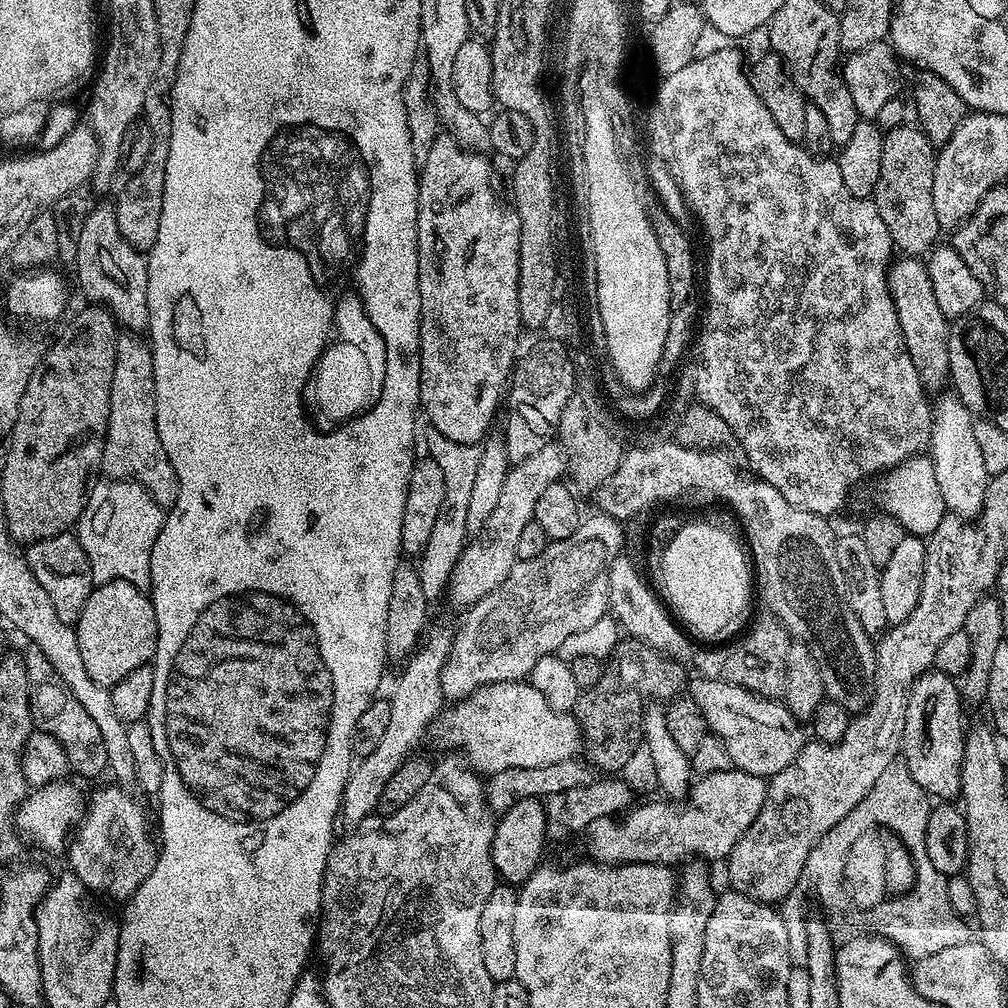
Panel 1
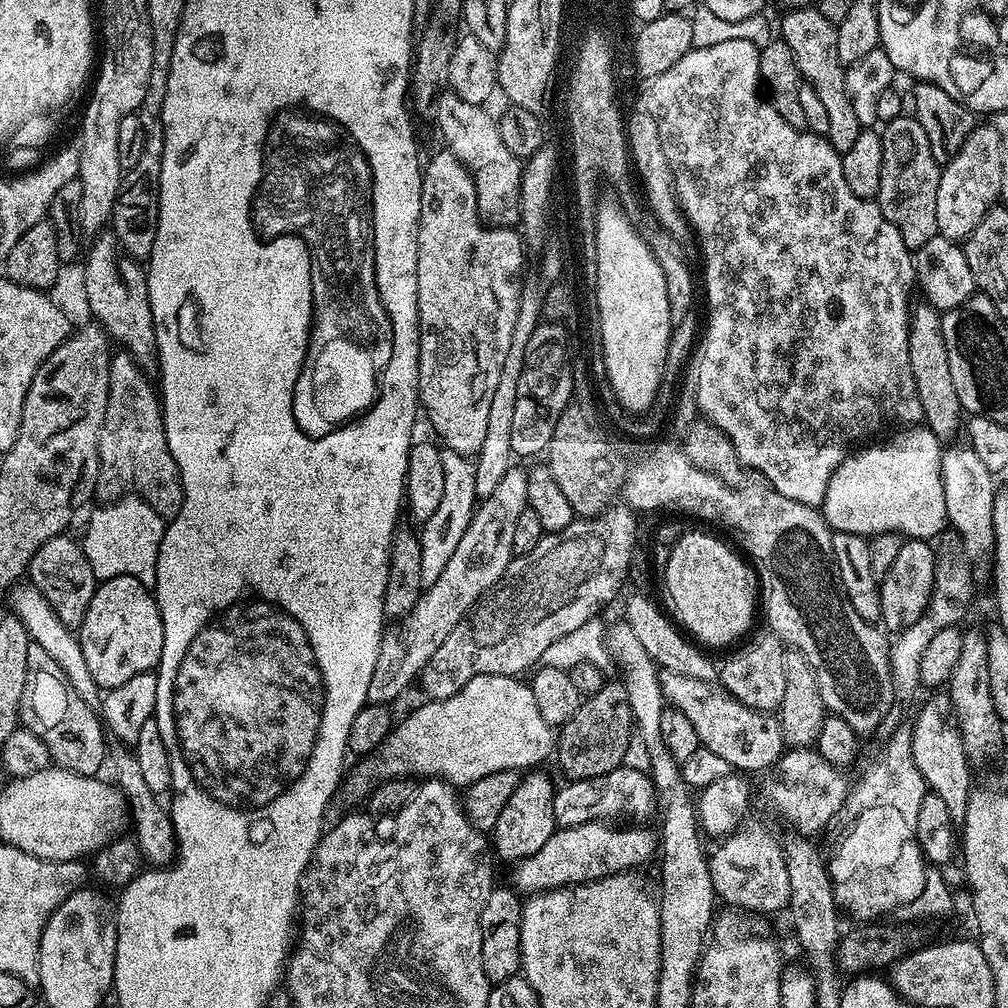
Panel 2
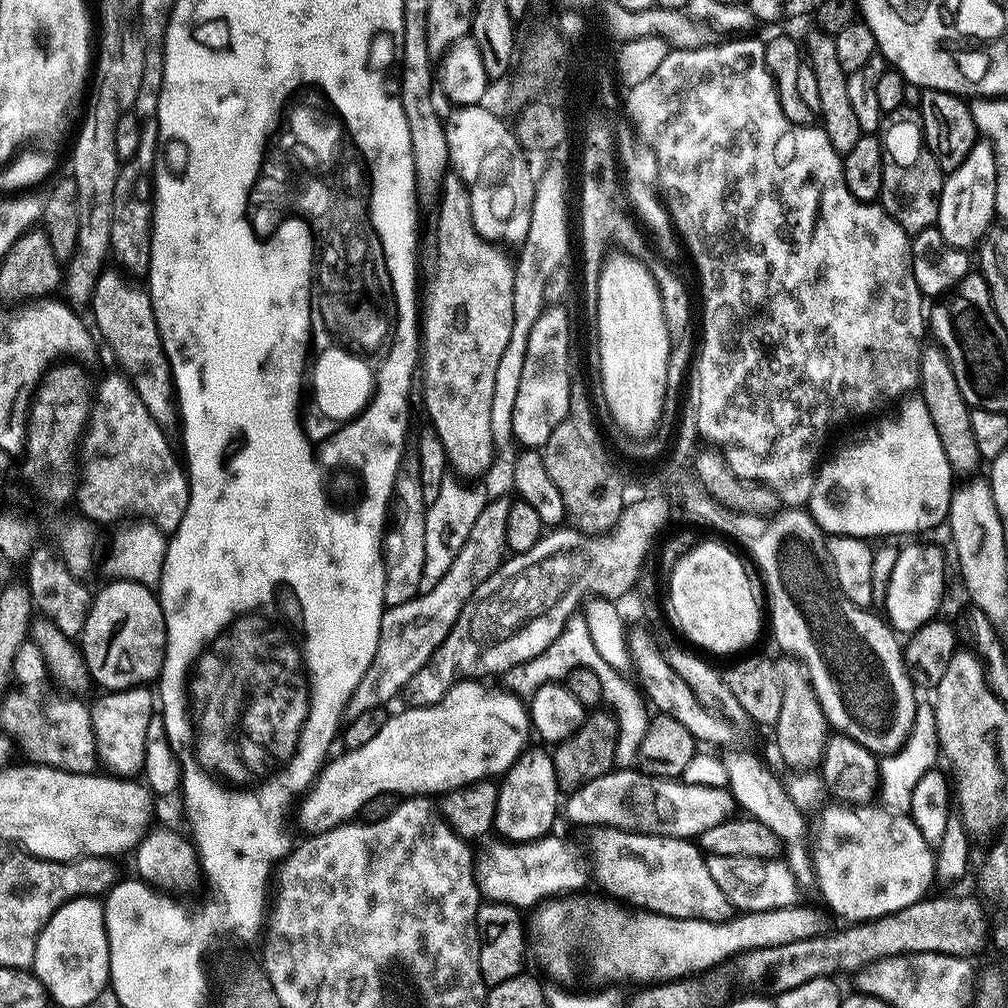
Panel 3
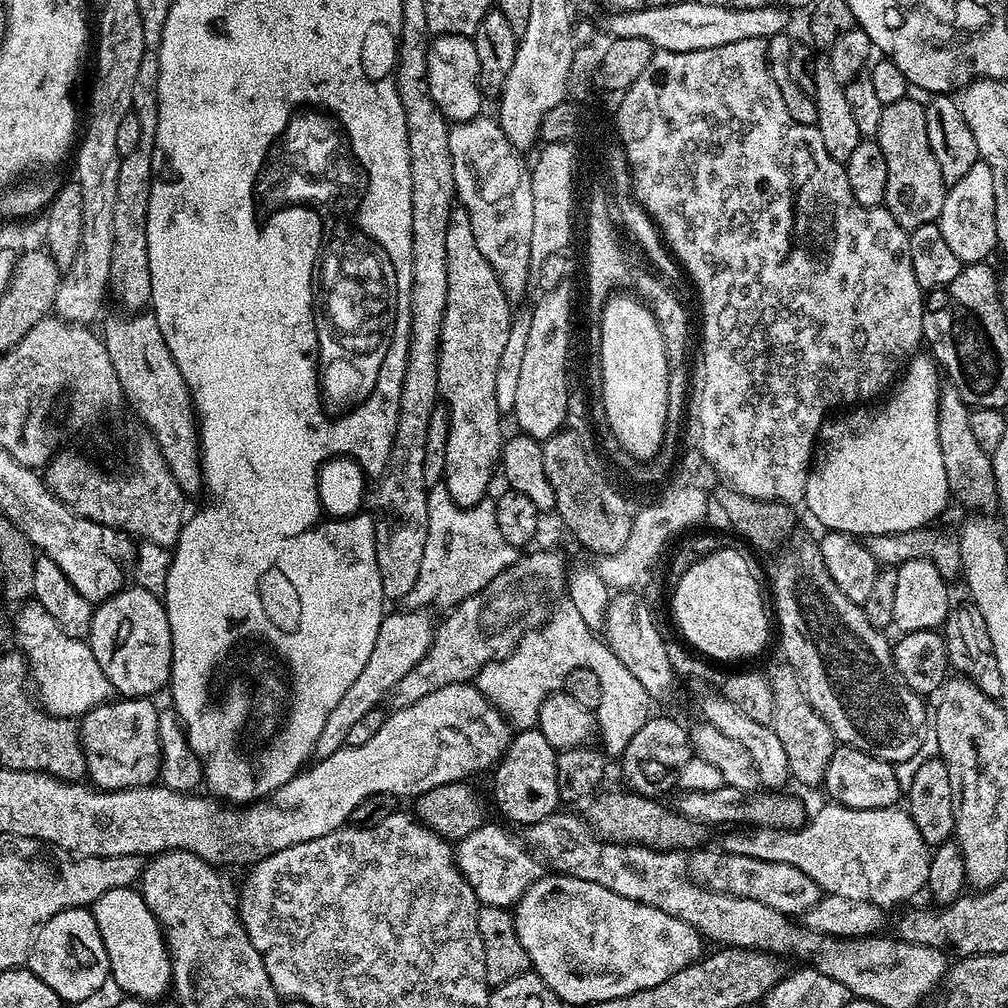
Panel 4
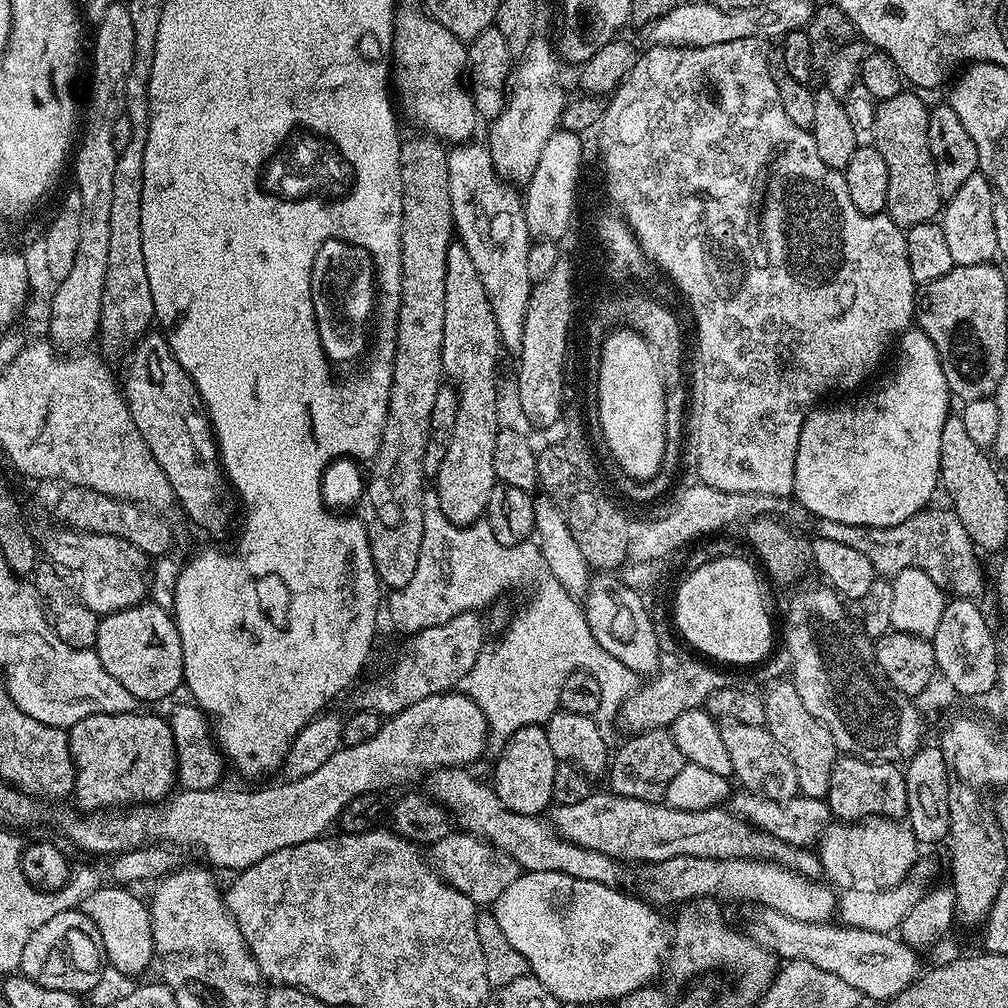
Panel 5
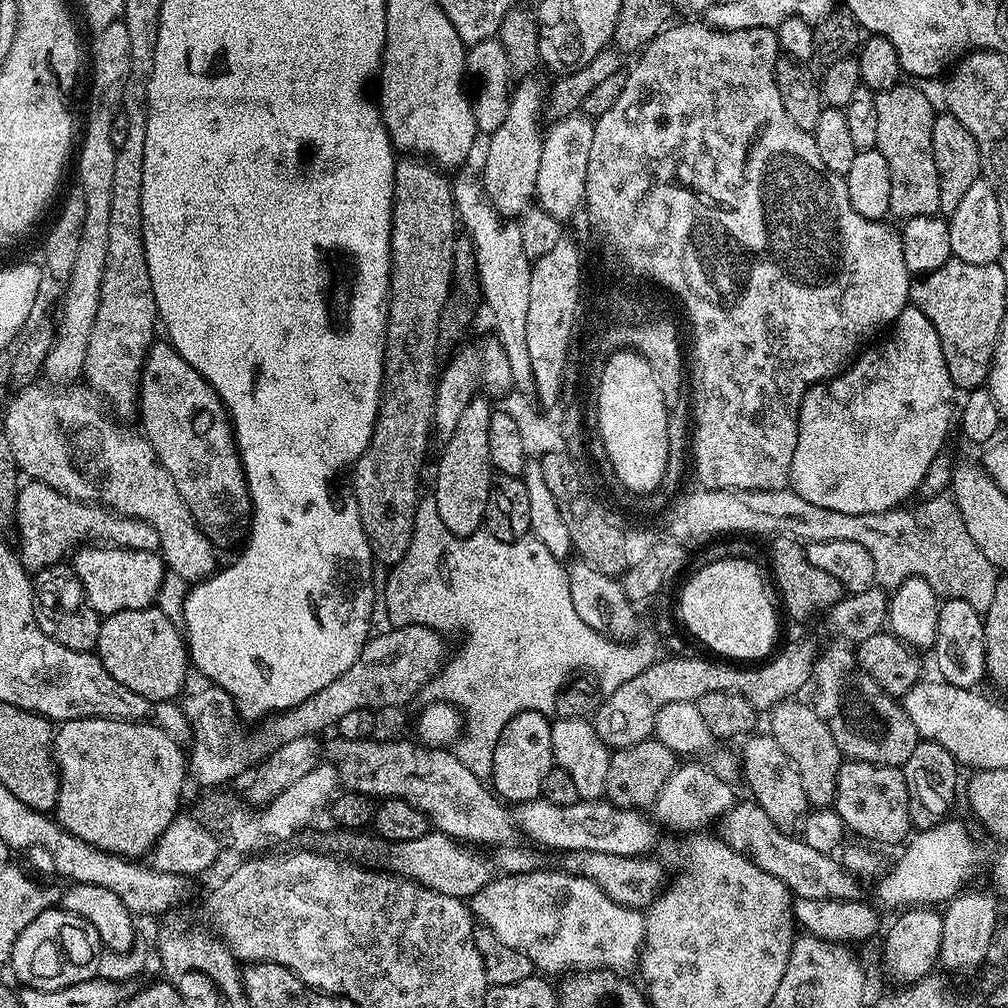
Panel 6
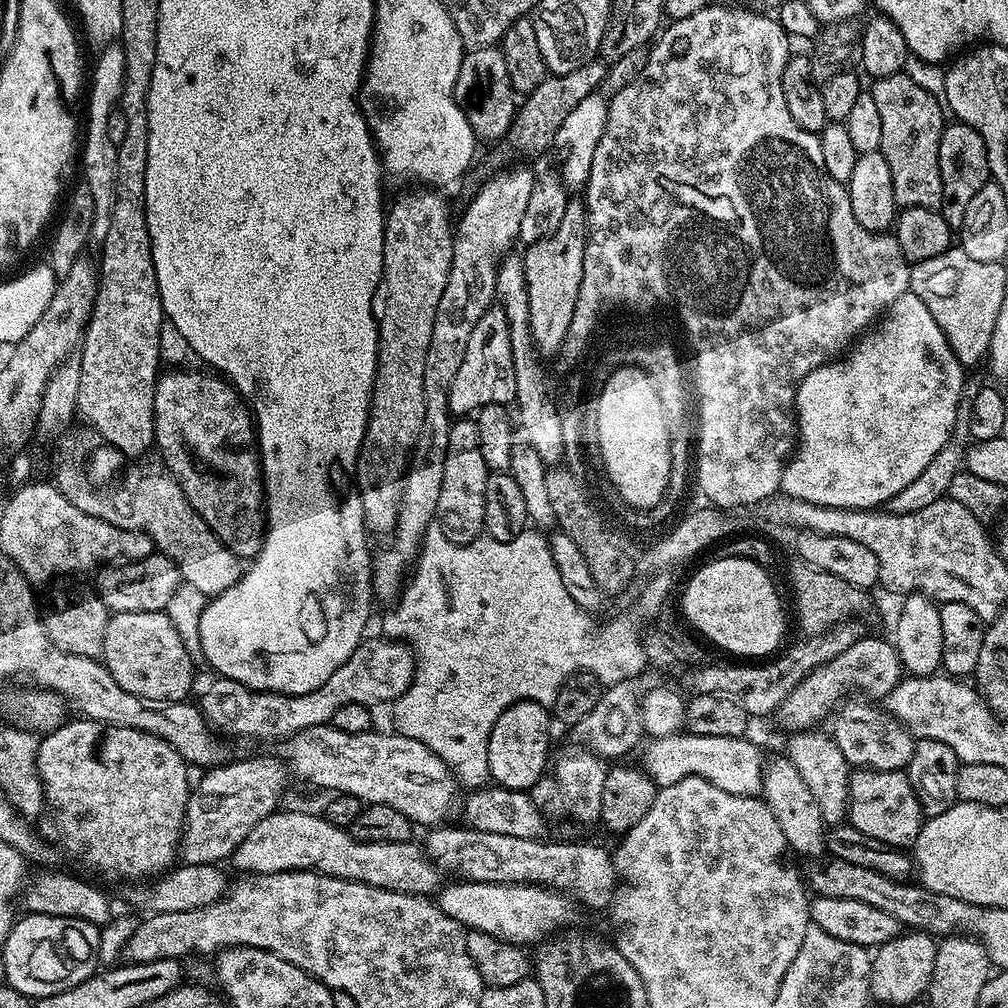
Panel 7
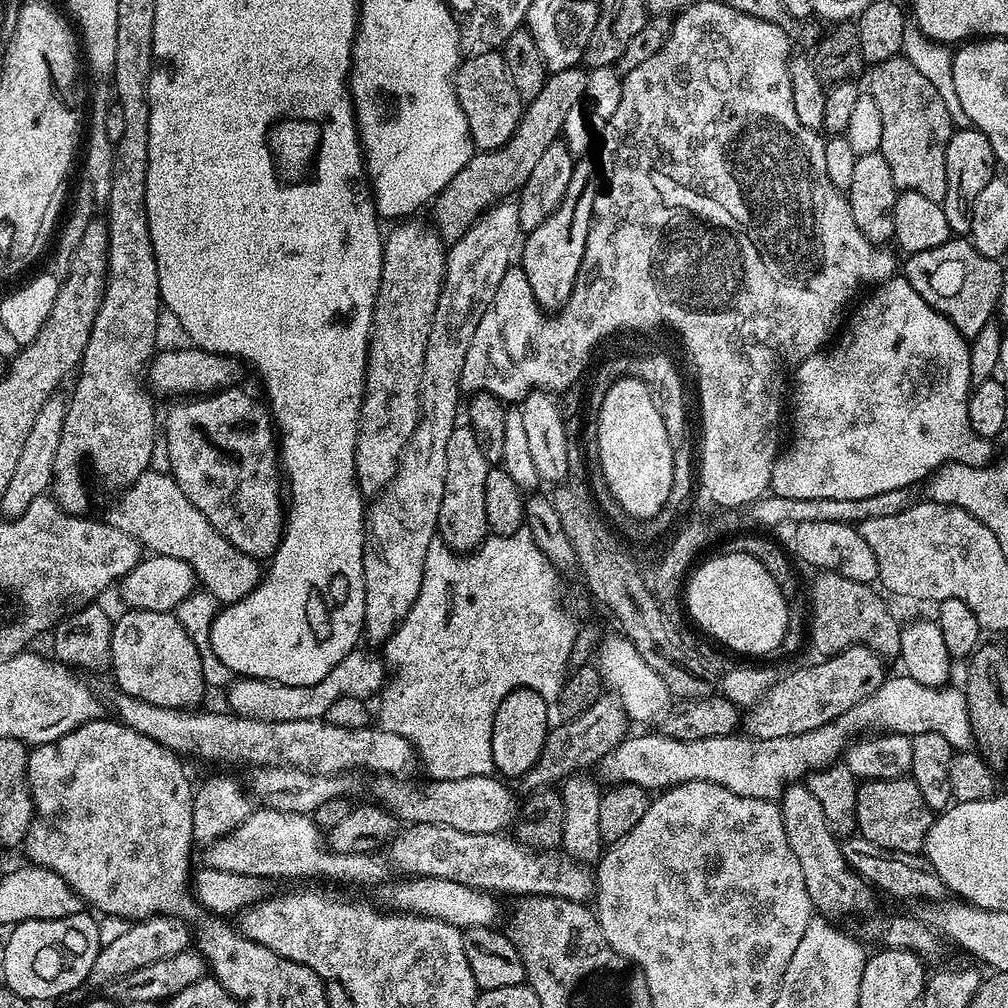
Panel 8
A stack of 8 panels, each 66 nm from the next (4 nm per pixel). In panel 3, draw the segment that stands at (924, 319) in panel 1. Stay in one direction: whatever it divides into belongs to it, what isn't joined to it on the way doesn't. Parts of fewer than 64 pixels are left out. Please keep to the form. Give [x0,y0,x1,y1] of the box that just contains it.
[918,342,982,474]

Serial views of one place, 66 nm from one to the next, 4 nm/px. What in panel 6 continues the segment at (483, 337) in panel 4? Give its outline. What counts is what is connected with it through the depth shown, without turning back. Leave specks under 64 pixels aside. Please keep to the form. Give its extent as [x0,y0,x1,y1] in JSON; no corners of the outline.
[434,398,494,536]

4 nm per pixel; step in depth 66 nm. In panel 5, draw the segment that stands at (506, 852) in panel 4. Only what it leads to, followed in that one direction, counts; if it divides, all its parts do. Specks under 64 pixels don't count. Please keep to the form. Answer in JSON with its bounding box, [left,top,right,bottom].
[430,830,522,906]

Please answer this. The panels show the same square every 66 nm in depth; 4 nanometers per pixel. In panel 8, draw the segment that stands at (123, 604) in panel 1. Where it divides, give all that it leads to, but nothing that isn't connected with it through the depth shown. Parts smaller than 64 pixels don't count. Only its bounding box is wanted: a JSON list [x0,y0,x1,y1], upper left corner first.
[110,610,206,710]

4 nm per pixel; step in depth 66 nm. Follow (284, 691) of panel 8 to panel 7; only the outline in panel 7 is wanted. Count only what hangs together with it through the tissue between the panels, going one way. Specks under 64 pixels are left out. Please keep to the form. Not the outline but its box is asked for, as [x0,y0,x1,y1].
[198,638,416,742]

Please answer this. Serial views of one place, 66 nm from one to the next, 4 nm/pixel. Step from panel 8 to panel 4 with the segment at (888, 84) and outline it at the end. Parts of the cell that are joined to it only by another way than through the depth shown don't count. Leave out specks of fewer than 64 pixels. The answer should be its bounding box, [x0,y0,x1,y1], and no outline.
[876,98,949,230]

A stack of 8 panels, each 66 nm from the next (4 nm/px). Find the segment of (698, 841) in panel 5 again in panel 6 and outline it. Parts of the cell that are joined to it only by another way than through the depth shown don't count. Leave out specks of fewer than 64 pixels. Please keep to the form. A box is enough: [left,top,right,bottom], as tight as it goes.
[511,799,861,900]

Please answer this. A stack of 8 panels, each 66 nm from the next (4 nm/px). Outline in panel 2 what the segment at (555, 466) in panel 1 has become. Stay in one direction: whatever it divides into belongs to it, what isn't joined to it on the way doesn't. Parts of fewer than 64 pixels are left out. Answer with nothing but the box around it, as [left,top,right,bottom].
[368,466,528,705]

